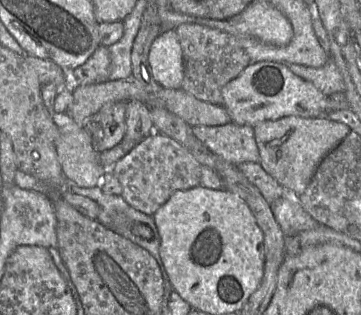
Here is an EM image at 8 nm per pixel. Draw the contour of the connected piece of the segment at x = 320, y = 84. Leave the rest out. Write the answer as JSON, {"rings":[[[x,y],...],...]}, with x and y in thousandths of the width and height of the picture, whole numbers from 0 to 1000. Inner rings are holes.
{"rings":[[[917,181],[900,206],[884,216],[825,203],[789,206],[823,241],[867,263],[903,305],[931,292],[956,292],[947,235]]]}

